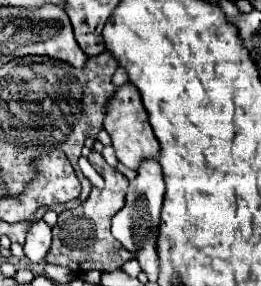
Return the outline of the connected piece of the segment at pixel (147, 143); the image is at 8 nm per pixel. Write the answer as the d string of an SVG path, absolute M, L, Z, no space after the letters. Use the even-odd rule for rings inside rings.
M130 82L120 86L120 88L116 88L114 96L108 100L106 116L104 116L104 128L106 128L106 132L112 138L112 146L116 150L116 158L124 166L128 166L132 170L136 170L142 160L156 158L158 152L160 152L158 140L156 140L156 136L152 132L146 108L142 104L142 96L140 96L138 88L134 88L134 84L130 84Z

